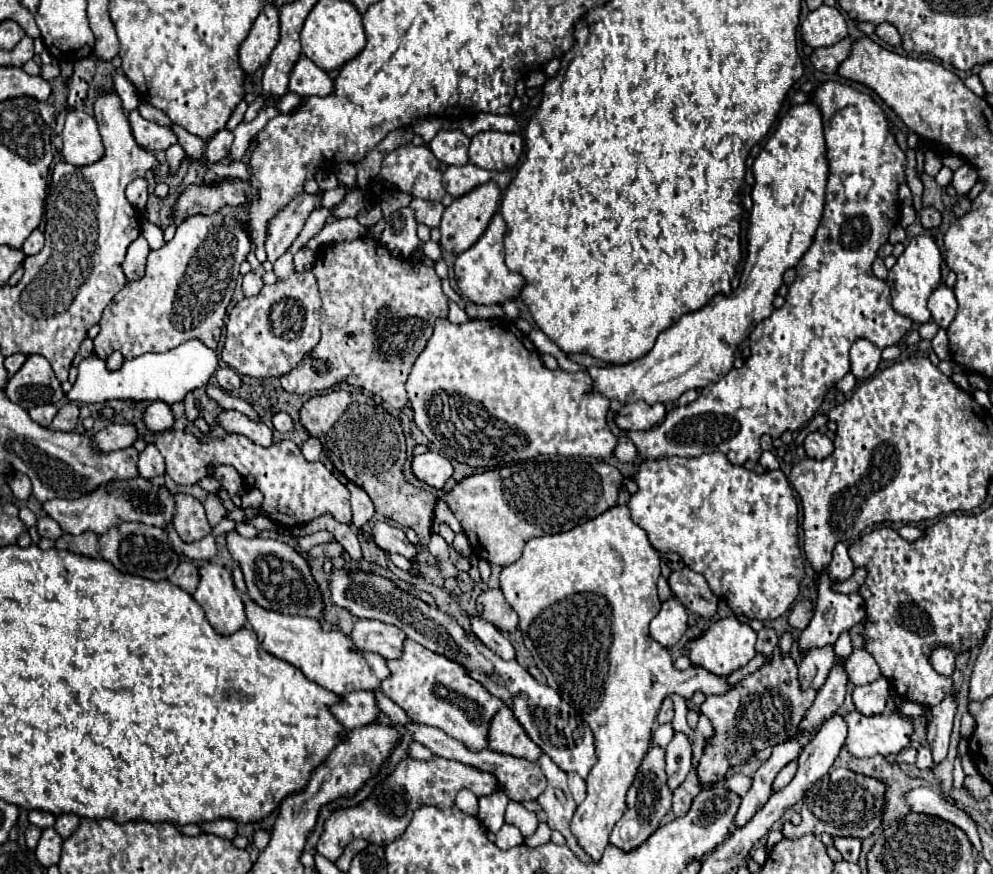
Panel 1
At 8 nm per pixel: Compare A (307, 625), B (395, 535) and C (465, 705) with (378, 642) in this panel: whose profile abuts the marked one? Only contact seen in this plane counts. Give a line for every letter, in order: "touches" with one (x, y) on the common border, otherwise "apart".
A: touches (366, 650)
B: apart
C: touches (401, 650)

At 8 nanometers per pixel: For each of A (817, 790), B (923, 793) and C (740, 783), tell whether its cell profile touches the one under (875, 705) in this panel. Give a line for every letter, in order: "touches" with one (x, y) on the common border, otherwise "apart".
A: apart
B: apart
C: apart

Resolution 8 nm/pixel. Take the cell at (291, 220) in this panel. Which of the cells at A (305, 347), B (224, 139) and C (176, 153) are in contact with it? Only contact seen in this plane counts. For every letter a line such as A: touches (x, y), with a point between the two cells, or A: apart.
A: touches (296, 237)
B: apart
C: apart

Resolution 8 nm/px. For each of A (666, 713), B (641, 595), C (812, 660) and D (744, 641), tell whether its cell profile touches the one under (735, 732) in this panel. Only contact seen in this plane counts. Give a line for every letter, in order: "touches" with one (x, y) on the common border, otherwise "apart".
A: apart
B: touches (721, 695)
C: touches (799, 684)
D: touches (755, 642)

